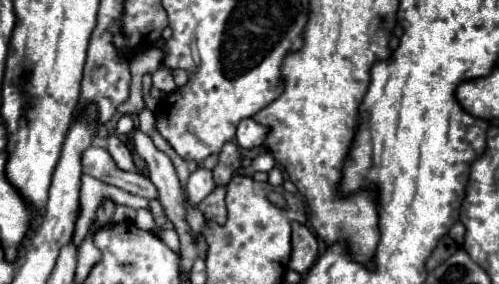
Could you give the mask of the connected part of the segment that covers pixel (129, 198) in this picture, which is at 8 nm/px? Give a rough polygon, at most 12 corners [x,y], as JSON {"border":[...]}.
{"border":[[82,176],[80,214],[72,244],[78,250],[106,202],[148,208],[148,200],[92,176]]}

